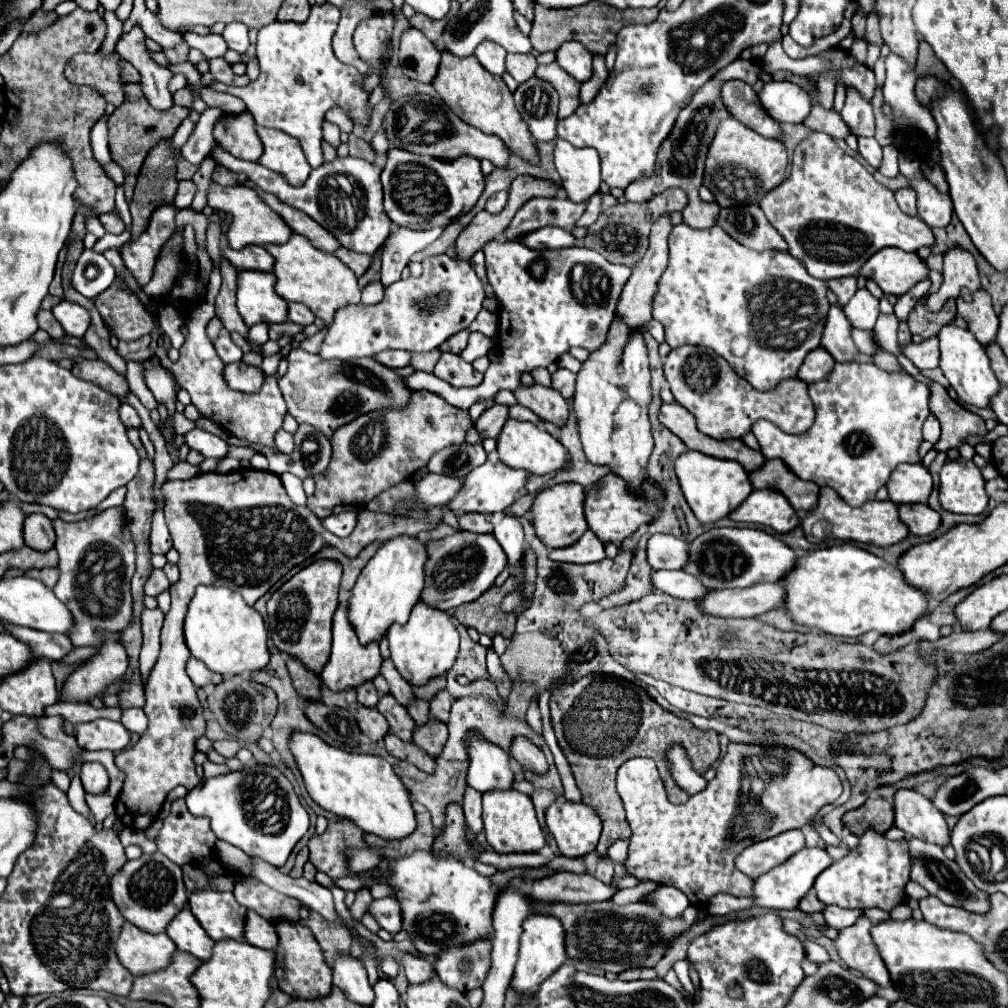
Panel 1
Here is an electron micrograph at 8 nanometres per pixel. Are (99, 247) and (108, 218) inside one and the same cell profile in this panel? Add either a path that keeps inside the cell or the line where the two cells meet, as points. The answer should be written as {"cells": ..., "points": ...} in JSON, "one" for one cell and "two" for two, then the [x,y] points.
{"cells":"two","points":[[107,233],[111,233],[113,235],[121,235],[121,233],[123,233],[127,229]]}

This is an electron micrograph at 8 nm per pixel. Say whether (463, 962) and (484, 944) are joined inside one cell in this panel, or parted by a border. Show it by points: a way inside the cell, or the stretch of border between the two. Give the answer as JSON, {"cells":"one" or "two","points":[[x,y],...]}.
{"cells":"one","points":[[473,950]]}

